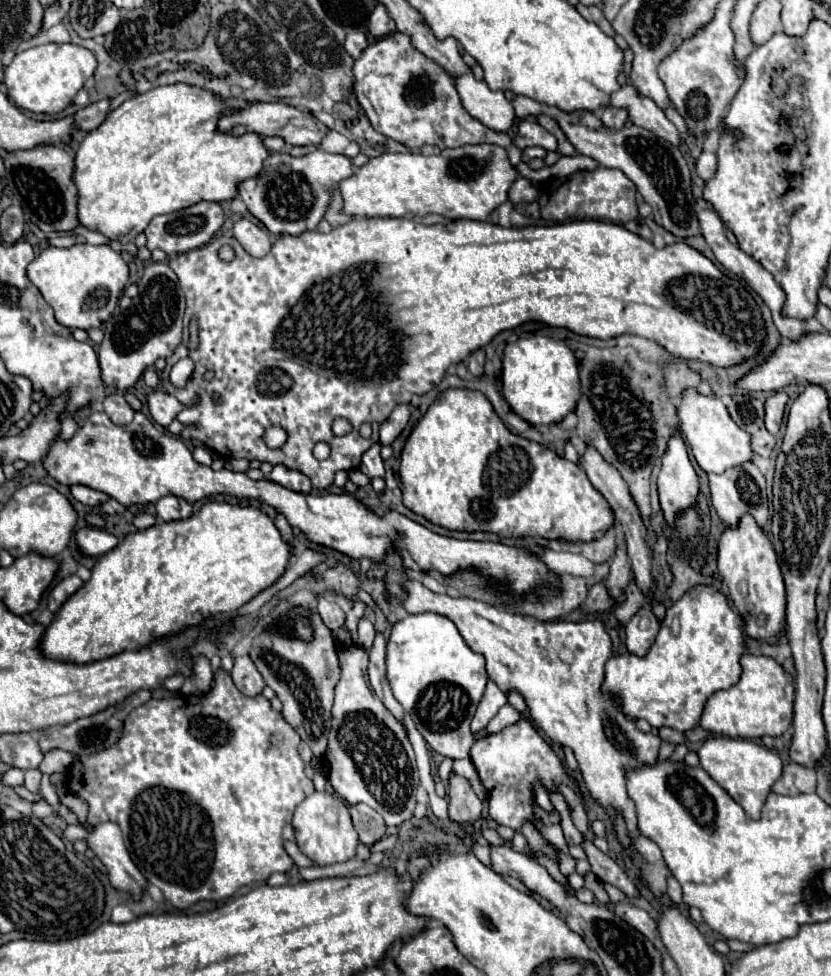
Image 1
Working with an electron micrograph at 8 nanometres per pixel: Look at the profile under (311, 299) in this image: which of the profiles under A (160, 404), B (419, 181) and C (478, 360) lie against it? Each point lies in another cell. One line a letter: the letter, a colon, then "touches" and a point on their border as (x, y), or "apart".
A: touches (176, 399)
B: touches (379, 216)
C: touches (472, 352)

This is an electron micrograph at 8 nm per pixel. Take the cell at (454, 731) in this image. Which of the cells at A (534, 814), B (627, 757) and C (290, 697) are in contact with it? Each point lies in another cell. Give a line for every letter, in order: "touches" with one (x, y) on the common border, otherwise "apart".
A: touches (470, 749)
B: touches (458, 633)
C: apart

